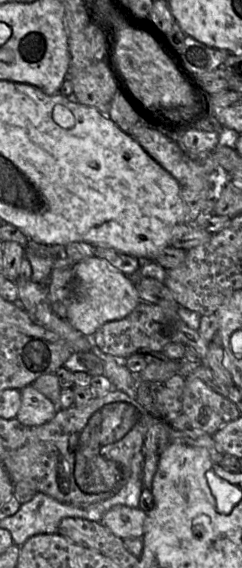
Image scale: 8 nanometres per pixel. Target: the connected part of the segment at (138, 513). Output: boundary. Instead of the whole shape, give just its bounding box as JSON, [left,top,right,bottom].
[100,505,147,540]

